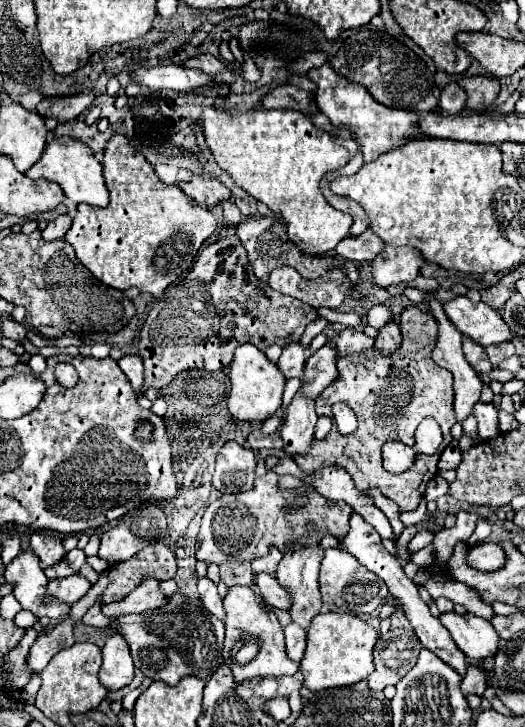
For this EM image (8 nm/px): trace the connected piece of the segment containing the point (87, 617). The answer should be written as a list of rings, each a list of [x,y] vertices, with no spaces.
[[[102,597],[96,599],[95,604],[87,611],[83,616],[82,622],[94,628],[106,627],[110,624],[110,619],[106,618],[101,611],[102,606]]]

